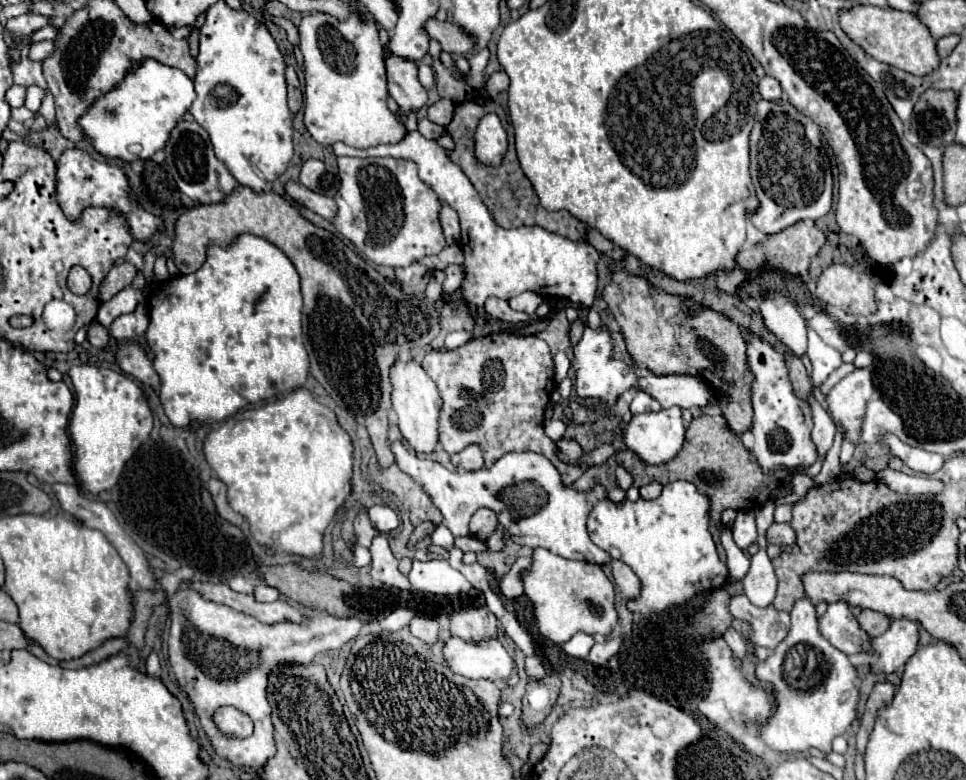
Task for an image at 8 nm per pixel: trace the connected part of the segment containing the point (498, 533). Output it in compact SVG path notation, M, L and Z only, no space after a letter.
M498 526L498 528L486 538L486 546L488 546L490 552L500 552L500 550L504 550L504 546L506 546L506 534L504 534L504 528L502 528L502 526Z

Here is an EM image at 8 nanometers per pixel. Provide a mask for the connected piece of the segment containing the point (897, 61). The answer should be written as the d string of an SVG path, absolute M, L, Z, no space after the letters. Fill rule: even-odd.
M856 6L852 10L840 12L842 30L862 46L876 60L906 70L914 76L924 76L940 66L940 54L936 50L936 40L932 38L928 26L916 18L916 14L900 12L894 8L876 8L876 6Z

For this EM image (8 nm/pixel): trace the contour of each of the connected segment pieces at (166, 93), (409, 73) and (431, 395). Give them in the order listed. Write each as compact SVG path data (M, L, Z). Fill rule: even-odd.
M144 58L136 62L122 82L118 82L108 94L102 94L92 102L92 106L88 106L88 110L78 118L78 126L96 152L108 160L150 160L164 148L170 130L190 108L192 100L194 84L182 70L164 66L154 58Z
M386 58L388 92L398 102L400 110L420 110L426 104L426 88L418 82L418 68L408 58Z
M400 356L392 364L390 382L392 382L392 408L398 416L398 428L404 440L416 452L424 452L424 454L434 452L438 444L438 414L442 406L442 398L436 390L436 384L432 382L432 378L428 378L428 374L418 362L404 360Z

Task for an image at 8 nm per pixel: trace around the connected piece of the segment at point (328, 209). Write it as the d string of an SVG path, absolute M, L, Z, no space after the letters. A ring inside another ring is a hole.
M288 182L288 184L286 184L286 192L288 192L294 200L298 200L300 204L304 204L306 208L314 210L316 214L320 214L322 218L332 220L332 218L336 216L336 202L334 202L332 198L328 198L328 196L316 194L316 192L312 192L312 190L308 190L308 188L296 184L296 182Z

